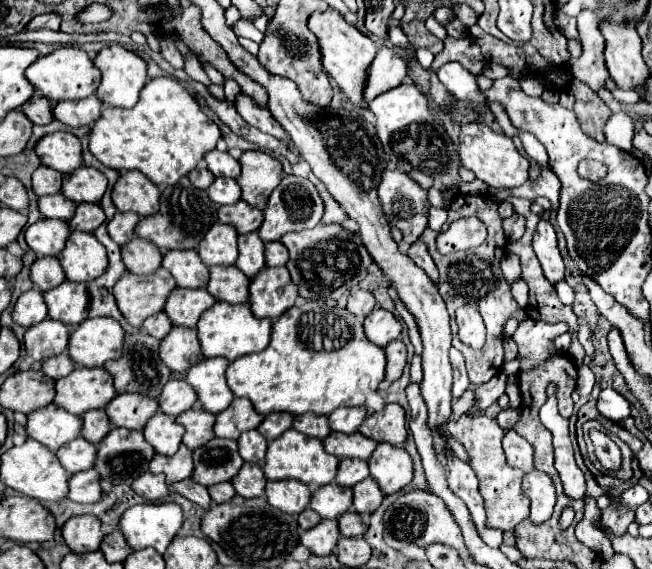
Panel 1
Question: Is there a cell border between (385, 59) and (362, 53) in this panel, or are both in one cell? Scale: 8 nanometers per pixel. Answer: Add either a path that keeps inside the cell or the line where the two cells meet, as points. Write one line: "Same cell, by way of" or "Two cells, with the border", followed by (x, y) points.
Two cells, with the border (367, 103), (363, 99), (363, 89), (369, 65), (374, 61), (379, 47)

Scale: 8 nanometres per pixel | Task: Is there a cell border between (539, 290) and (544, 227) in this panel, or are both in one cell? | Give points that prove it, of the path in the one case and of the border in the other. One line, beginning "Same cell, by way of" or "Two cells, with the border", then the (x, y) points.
Two cells, with the border (542, 219), (538, 224), (536, 233), (533, 235), (533, 249), (542, 265), (544, 276), (549, 280), (549, 283), (556, 286)

